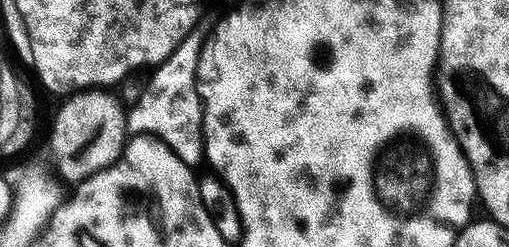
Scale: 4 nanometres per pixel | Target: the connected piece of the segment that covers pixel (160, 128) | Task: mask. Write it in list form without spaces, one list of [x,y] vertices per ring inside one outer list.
[[[202,20],[183,38],[178,46],[147,79],[141,99],[125,113],[125,131],[132,136],[149,136],[163,140],[179,158],[191,167],[203,161],[204,142],[201,132],[203,106],[198,96],[196,72],[201,48],[211,35],[211,23]]]

